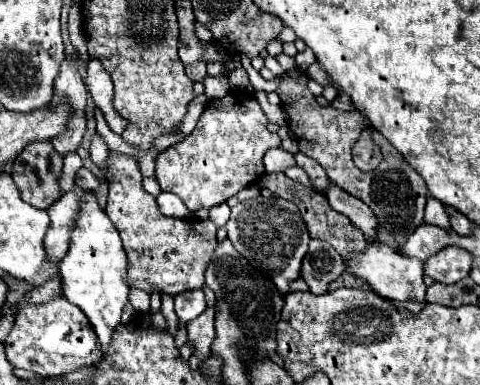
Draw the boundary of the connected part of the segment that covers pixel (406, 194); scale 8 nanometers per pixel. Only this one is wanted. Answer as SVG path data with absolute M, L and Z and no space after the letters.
M292 70L280 76L280 88L276 90L282 100L282 108L288 114L288 128L296 136L300 150L308 154L310 158L314 158L318 164L322 164L328 178L336 186L356 196L358 200L362 200L374 210L378 218L378 234L374 242L386 242L390 244L390 248L400 252L408 236L422 224L424 206L428 198L426 182L402 158L398 150L394 150L394 164L388 156L388 170L374 170L374 172L358 170L352 162L352 148L364 128L364 116L356 110L340 112L332 106L326 106L326 108L318 106L306 84L308 84L308 76L302 70Z

